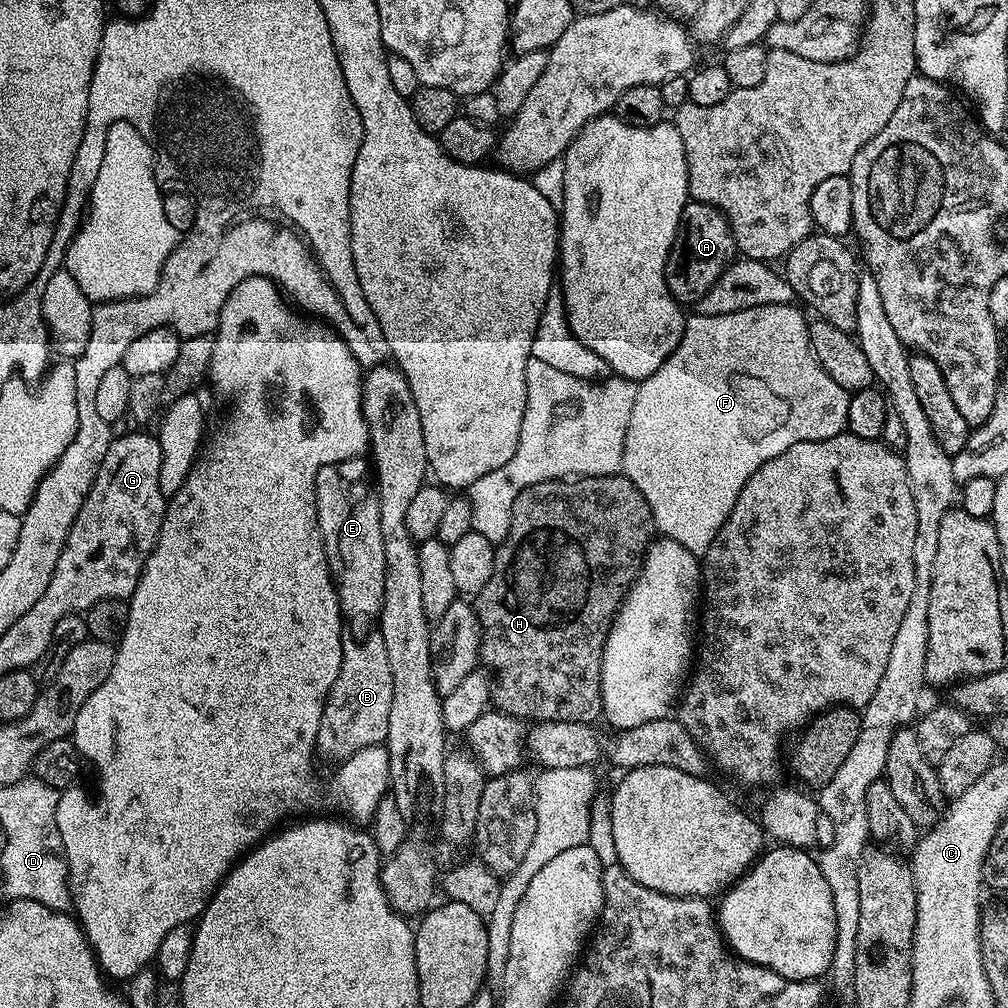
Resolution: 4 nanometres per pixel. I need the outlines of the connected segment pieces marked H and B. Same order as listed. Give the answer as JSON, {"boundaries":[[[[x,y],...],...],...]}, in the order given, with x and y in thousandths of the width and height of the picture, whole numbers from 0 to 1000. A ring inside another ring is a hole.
{"boundaries":[[[[577,472],[563,476],[539,476],[530,482],[522,482],[510,494],[506,526],[502,534],[492,544],[490,554],[490,569],[486,569],[486,577],[478,581],[478,585],[470,592],[472,611],[476,615],[476,659],[486,665],[490,672],[490,682],[487,687],[487,697],[495,705],[504,710],[510,710],[521,716],[535,716],[548,714],[550,716],[571,716],[590,719],[590,714],[596,713],[599,701],[597,700],[597,649],[601,641],[601,633],[607,628],[607,618],[615,606],[615,600],[627,580],[635,572],[635,565],[639,562],[639,554],[643,551],[643,544],[652,531],[651,519],[647,513],[645,502],[641,494],[625,478],[622,472]]],[[[365,629],[360,633],[346,634],[341,640],[337,668],[321,697],[313,745],[329,754],[345,754],[360,742],[369,742],[372,738],[380,739],[384,735],[387,720],[387,692],[391,692],[391,672],[387,669],[387,653],[383,653],[383,641],[377,630]]]]}

